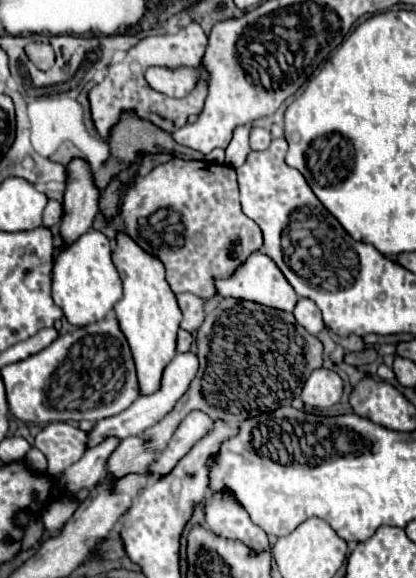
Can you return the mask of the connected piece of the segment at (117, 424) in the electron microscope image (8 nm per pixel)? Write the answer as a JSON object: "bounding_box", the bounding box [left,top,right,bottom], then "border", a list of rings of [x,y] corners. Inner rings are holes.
{"bounding_box":[87,353,199,449],"border":[[[179,353],[179,355],[175,355],[173,361],[165,367],[163,379],[161,379],[161,387],[155,393],[151,393],[151,395],[139,395],[123,413],[107,417],[107,419],[99,419],[99,421],[93,423],[93,427],[87,431],[87,449],[101,445],[107,437],[125,439],[129,435],[139,435],[147,427],[151,427],[157,421],[161,421],[173,409],[173,405],[181,399],[181,395],[187,391],[191,379],[195,377],[197,367],[199,367],[199,363],[197,363],[197,357],[193,353]]]}

